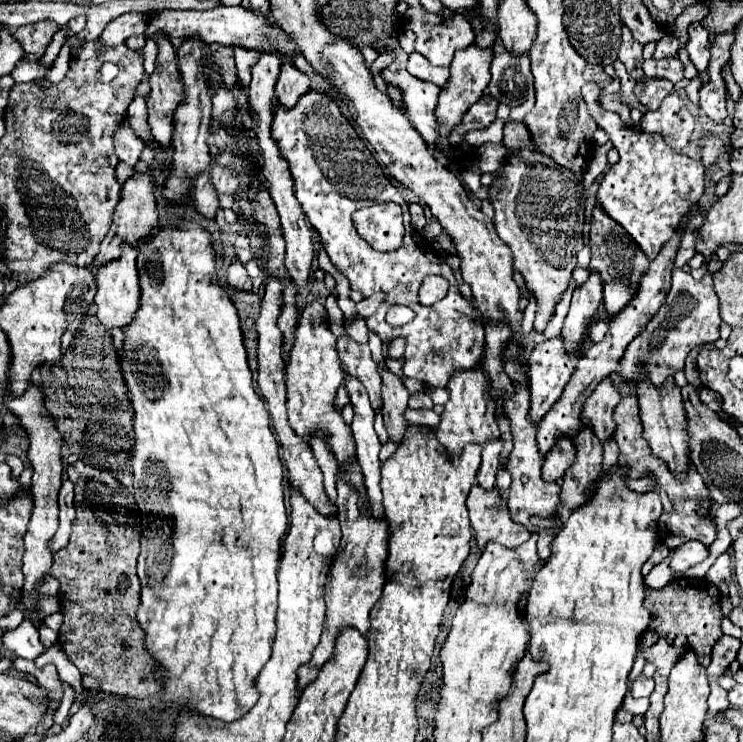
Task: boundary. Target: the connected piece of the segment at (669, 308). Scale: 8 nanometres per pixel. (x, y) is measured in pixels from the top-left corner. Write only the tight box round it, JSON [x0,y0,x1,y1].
[620,269,720,387]

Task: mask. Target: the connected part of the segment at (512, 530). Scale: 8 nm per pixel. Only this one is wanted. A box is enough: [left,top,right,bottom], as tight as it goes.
[466,487,530,551]

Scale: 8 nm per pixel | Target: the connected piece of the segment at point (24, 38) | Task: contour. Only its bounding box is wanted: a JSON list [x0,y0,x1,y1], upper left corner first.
[14,19,58,61]

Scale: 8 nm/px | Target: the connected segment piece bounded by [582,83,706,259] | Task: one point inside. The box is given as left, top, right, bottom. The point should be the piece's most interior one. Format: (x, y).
(649, 191)

